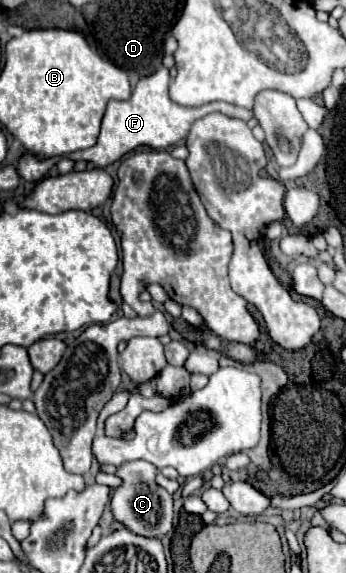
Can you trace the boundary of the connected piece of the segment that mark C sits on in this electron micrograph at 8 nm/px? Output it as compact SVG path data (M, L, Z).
M144 461L136 463L124 463L118 469L118 477L124 479L124 485L114 489L112 493L112 513L114 519L124 523L130 531L144 535L144 537L164 537L168 531L172 531L172 495L158 487L154 477L156 477L156 467Z

